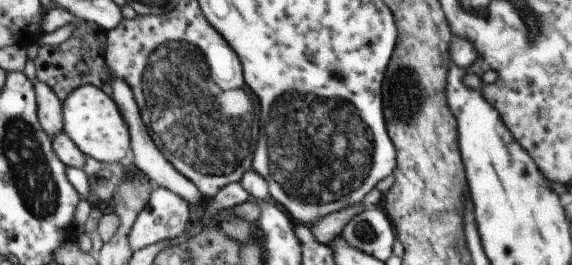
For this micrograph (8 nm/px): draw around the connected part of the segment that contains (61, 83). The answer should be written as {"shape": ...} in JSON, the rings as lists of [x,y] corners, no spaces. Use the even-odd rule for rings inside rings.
{"shape":[[[81,22],[77,25],[73,35],[59,46],[40,46],[39,54],[34,63],[37,69],[37,80],[47,84],[59,101],[63,103],[71,92],[84,85],[99,87],[101,91],[112,94],[110,79],[106,74],[106,61],[104,60],[104,48],[106,46],[106,31],[97,24]],[[84,62],[89,69],[87,74],[77,72],[77,64]]]}

